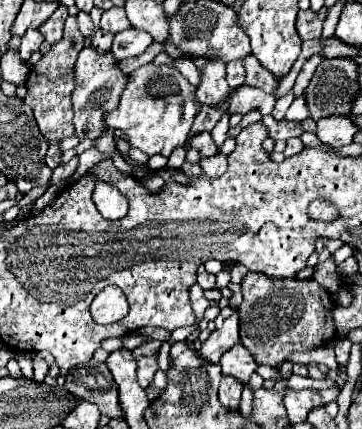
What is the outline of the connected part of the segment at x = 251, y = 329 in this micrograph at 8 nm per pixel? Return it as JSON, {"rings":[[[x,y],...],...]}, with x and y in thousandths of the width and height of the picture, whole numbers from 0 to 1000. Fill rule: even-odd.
{"rings":[[[685,634],[669,653],[674,704],[663,709],[663,797],[696,821],[713,848],[773,853],[812,821],[856,821],[906,807],[928,788],[917,727],[923,690],[867,648],[762,653],[718,634]]]}

